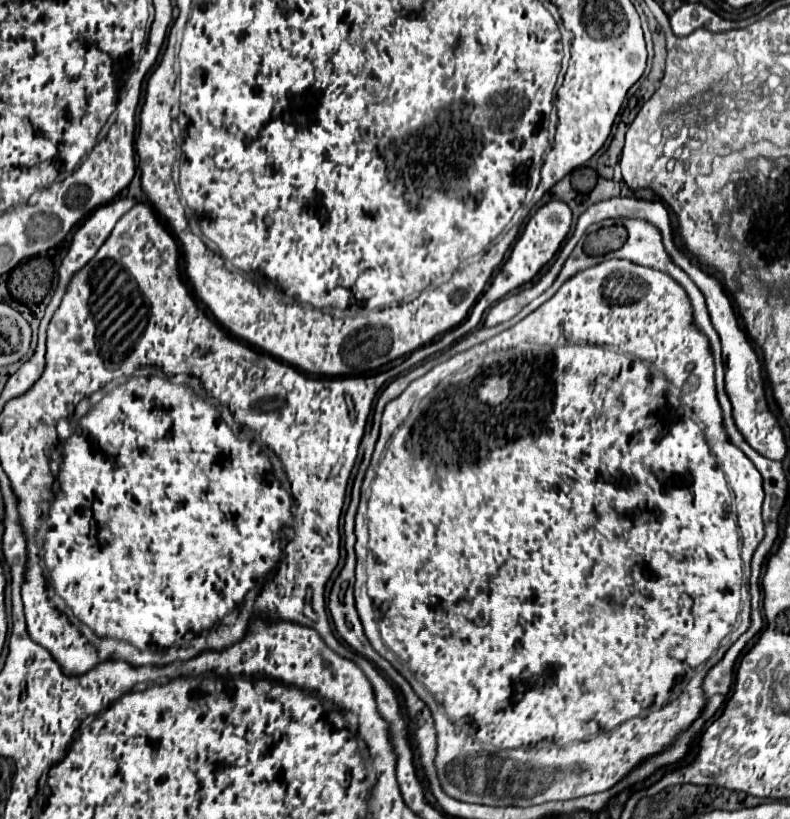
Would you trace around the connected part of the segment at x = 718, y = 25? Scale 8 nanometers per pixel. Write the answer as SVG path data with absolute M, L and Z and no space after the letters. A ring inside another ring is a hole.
M684 3L680 10L668 16L672 32L676 36L688 36L698 28L706 28L710 32L726 32L738 28L740 24L730 21L720 16L716 16L712 10L700 3Z

